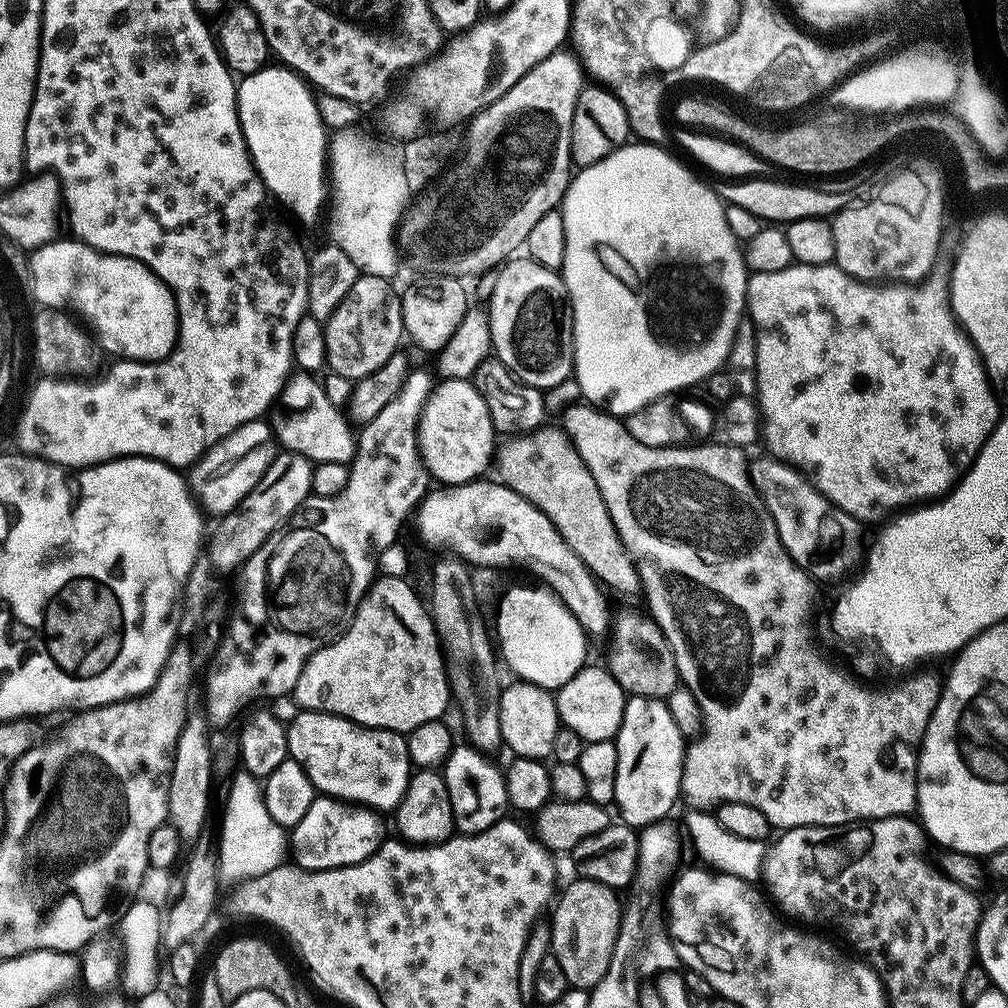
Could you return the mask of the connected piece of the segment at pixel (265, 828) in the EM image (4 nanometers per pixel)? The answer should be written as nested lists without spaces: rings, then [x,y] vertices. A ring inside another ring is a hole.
[[[240,770],[231,780],[228,801],[224,804],[224,821],[220,824],[220,836],[218,835],[220,874],[225,881],[243,882],[266,874],[285,863],[290,852],[290,836],[281,824],[270,818],[270,810],[266,810],[262,784],[257,777]]]

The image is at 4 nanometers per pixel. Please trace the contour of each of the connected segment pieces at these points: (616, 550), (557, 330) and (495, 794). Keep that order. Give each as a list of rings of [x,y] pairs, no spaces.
[[[548,427],[507,437],[494,452],[495,479],[536,506],[554,524],[558,534],[562,534],[566,546],[582,558],[597,581],[609,584],[618,592],[639,593],[640,575],[636,573],[636,564],[606,510],[606,502],[602,502],[602,490],[598,490],[598,482],[594,482],[594,474],[590,474],[586,462],[582,462],[563,427]]]
[[[520,258],[509,259],[491,281],[492,297],[486,302],[486,311],[492,352],[524,384],[547,390],[574,372],[568,291],[559,271],[530,258],[516,259]]]
[[[460,742],[453,747],[452,753],[442,765],[442,775],[446,782],[446,794],[450,794],[450,810],[455,831],[461,836],[473,836],[482,834],[482,830],[490,830],[498,821],[505,819],[510,805],[506,794],[506,782],[503,771],[491,764],[489,757],[484,755],[470,744]]]

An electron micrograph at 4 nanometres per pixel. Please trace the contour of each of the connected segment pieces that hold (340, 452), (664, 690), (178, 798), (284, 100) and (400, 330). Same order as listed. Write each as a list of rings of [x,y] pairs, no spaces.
[[[293,371],[283,389],[281,390],[280,404],[286,408],[287,413],[274,424],[275,439],[281,449],[287,452],[298,453],[313,463],[324,463],[326,461],[338,462],[339,464],[351,463],[355,455],[356,436],[351,432],[351,423],[347,420],[345,413],[334,404],[331,404],[326,396],[323,383],[309,371]]]
[[[647,611],[620,612],[612,624],[612,637],[608,640],[608,673],[623,686],[628,696],[645,696],[664,700],[678,686],[680,675],[674,654],[662,630]]]
[[[192,718],[185,723],[176,743],[176,754],[172,757],[172,773],[168,787],[167,823],[172,824],[174,830],[178,830],[181,841],[188,846],[195,845],[205,831],[204,823],[208,820],[208,795],[212,792],[212,780],[214,781],[214,748],[208,745],[209,729],[205,721],[200,720]]]
[[[287,66],[272,67],[262,67],[237,83],[236,113],[252,165],[269,193],[298,219],[312,220],[326,202],[326,151],[330,136],[327,131],[324,133],[320,108],[304,77]]]
[[[361,275],[350,286],[350,294],[338,302],[328,320],[323,321],[325,338],[324,363],[327,371],[341,375],[351,382],[374,374],[401,347],[406,333],[402,322],[400,296],[392,293],[387,279],[382,276]]]

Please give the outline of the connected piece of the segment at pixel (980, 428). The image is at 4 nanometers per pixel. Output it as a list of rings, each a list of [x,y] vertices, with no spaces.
[[[793,262],[786,270],[778,270],[777,272],[753,272],[748,278],[748,299],[746,301],[746,316],[752,320],[753,326],[756,328],[756,390],[754,399],[758,405],[760,419],[762,421],[762,440],[768,443],[767,450],[777,460],[784,461],[785,464],[792,465],[793,468],[803,470],[810,474],[810,480],[815,485],[817,491],[825,496],[826,499],[833,504],[834,507],[840,508],[846,515],[852,516],[852,519],[859,522],[865,520],[883,521],[895,508],[898,510],[907,509],[909,506],[920,506],[925,502],[935,501],[937,498],[943,497],[956,487],[961,476],[971,468],[976,455],[982,450],[982,446],[990,438],[990,434],[996,429],[997,422],[1000,421],[1002,409],[996,401],[997,393],[994,391],[994,385],[988,378],[988,371],[984,369],[984,362],[980,358],[979,352],[972,344],[972,340],[968,337],[967,332],[960,327],[960,322],[956,315],[952,312],[952,297],[948,294],[948,286],[950,276],[947,271],[942,270],[943,267],[937,266],[919,282],[869,282],[866,280],[856,280],[850,274],[846,274],[835,263],[831,264],[798,264]]]

